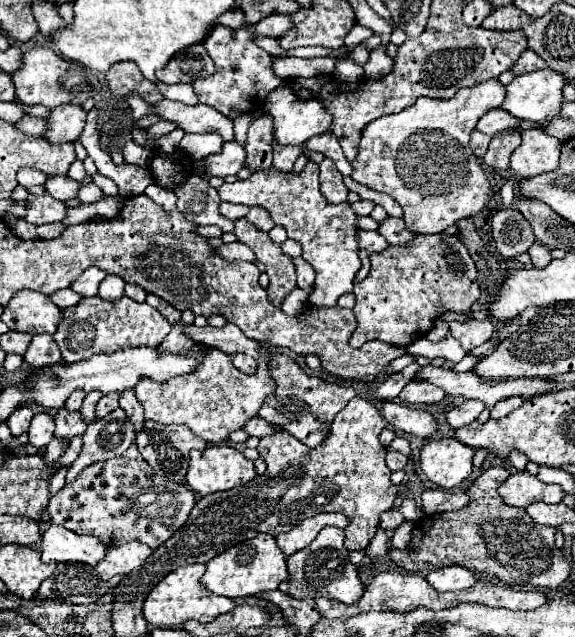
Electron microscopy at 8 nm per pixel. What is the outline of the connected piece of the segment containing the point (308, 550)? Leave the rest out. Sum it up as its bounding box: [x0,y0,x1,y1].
[278,526,364,604]

